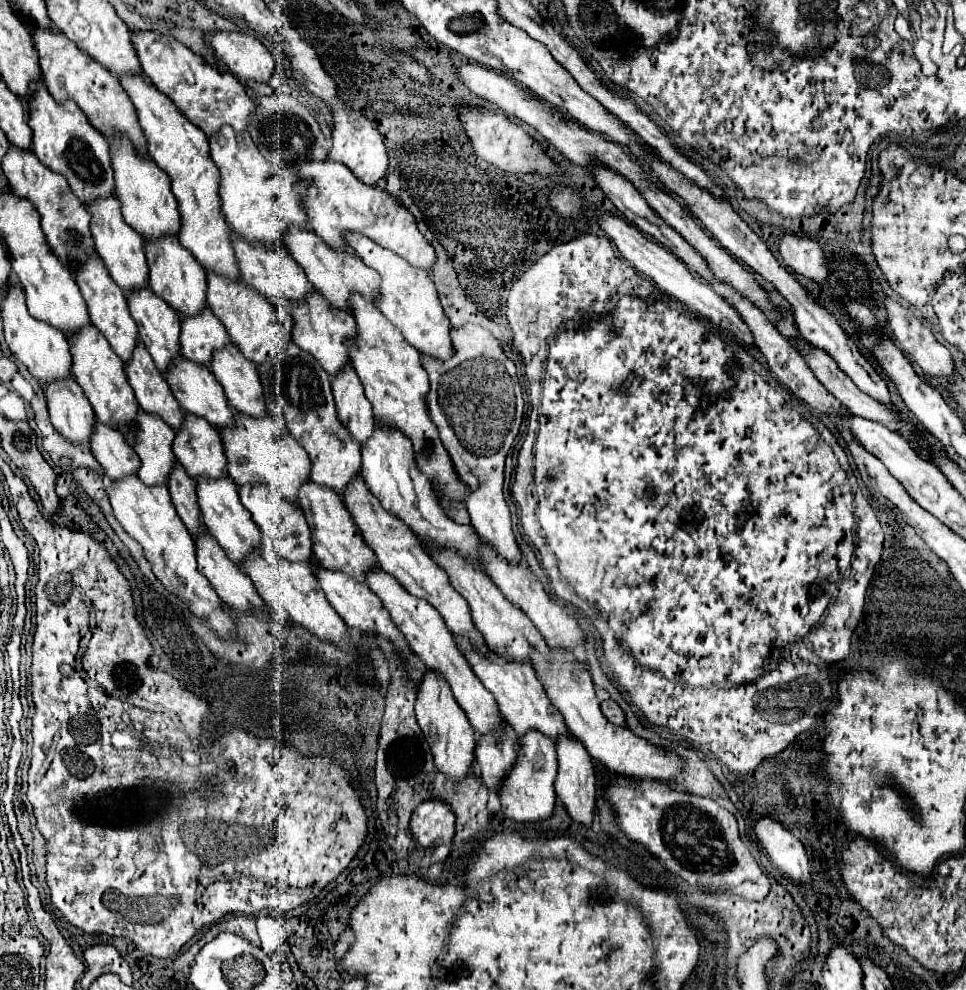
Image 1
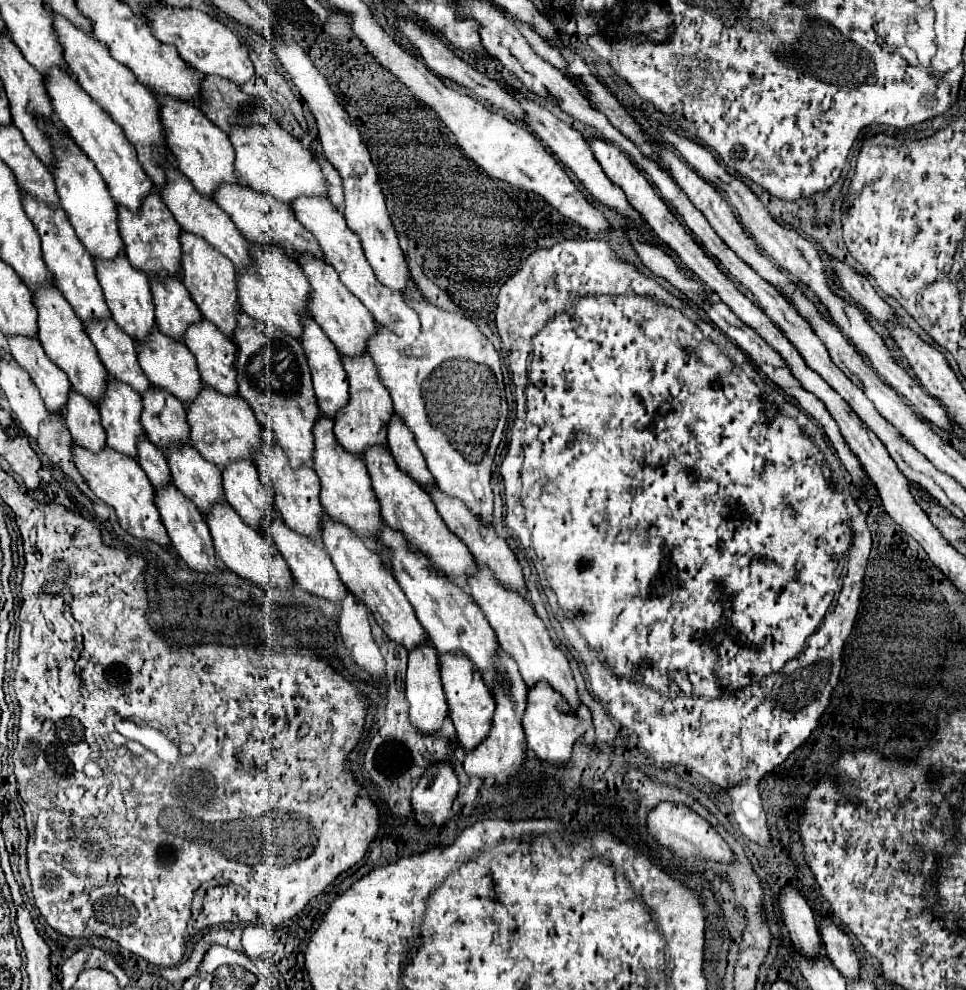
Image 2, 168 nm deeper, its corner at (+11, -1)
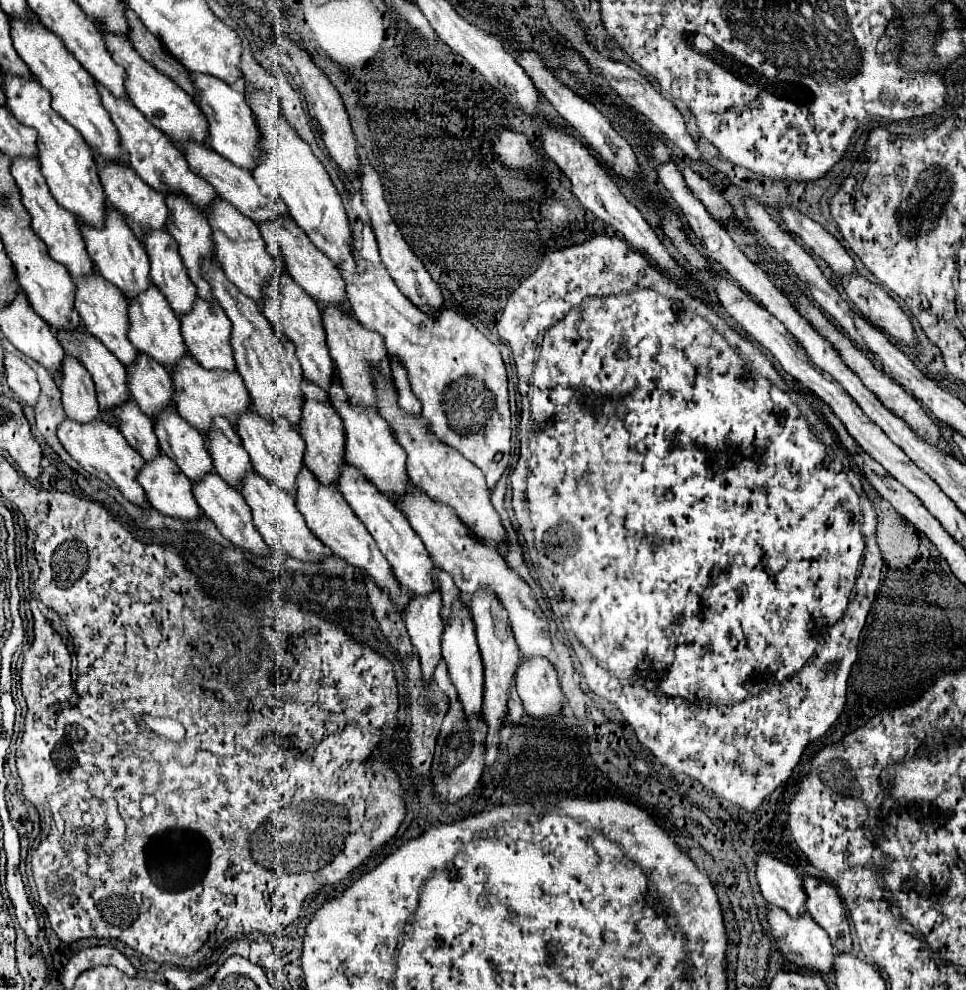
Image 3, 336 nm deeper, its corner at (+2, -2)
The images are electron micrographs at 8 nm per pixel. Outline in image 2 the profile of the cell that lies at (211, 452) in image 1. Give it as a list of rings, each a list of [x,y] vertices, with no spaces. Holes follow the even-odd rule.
[[[154,386],[142,394],[142,426],[158,448],[166,448],[170,442],[188,442],[190,436],[184,404],[174,394]]]

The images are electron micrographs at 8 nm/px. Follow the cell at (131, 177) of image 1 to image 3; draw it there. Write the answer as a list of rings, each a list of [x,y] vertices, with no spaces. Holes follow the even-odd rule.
[[[37,17],[31,23],[11,19],[11,37],[13,37],[13,45],[19,53],[19,57],[27,63],[27,67],[33,71],[37,81],[51,93],[53,109],[57,109],[57,113],[63,115],[65,121],[71,123],[83,135],[87,145],[93,147],[101,159],[127,163],[129,153],[121,145],[121,135],[119,135],[115,123],[111,121],[109,111],[101,105],[101,97],[95,87],[95,79],[65,49],[65,45],[59,41],[59,37],[55,37],[51,31],[41,27]]]

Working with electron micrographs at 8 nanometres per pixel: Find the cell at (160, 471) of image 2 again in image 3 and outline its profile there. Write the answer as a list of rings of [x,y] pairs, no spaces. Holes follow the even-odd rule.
[[[135,401],[115,409],[115,415],[121,419],[119,431],[129,441],[129,445],[145,461],[153,461],[153,457],[161,453],[161,449],[157,445],[157,437],[153,433],[153,421],[141,413],[141,409],[135,405]]]

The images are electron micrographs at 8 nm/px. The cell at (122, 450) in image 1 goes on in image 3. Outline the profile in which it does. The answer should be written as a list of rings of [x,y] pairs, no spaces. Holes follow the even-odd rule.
[[[71,355],[63,359],[63,373],[59,377],[59,389],[63,393],[63,407],[69,419],[91,423],[99,415],[95,397],[95,385],[89,371]]]

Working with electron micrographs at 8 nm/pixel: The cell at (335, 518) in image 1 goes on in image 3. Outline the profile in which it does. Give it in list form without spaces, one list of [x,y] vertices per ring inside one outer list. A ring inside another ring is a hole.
[[[247,411],[243,417],[239,417],[239,425],[235,427],[245,451],[249,453],[255,471],[265,477],[271,485],[287,491],[289,495],[297,497],[297,477],[305,467],[305,443],[299,435],[297,429],[291,429],[287,421],[277,419],[277,421],[265,421],[253,411]]]

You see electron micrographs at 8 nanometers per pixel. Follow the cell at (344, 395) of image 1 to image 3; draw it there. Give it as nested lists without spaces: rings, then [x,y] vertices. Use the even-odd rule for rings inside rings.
[[[289,275],[279,277],[275,285],[267,285],[267,301],[263,303],[263,315],[273,325],[273,329],[279,333],[279,321],[283,333],[295,343],[297,347],[297,357],[303,365],[303,375],[307,381],[317,385],[323,391],[329,391],[335,383],[335,363],[331,359],[329,347],[327,347],[327,335],[321,319],[321,309],[315,305],[315,301],[291,281]]]

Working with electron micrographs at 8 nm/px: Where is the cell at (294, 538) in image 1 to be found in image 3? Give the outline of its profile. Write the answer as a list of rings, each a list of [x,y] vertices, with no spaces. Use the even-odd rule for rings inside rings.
[[[215,417],[215,427],[207,435],[207,449],[213,457],[215,471],[235,489],[241,489],[247,473],[253,471],[251,457],[247,455],[241,437],[227,419]]]

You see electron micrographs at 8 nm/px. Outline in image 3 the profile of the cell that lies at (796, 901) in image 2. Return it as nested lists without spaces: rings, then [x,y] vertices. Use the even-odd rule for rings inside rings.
[[[761,855],[757,861],[757,879],[761,893],[769,903],[781,907],[791,917],[807,913],[807,893],[803,893],[803,877],[791,865],[777,861],[773,855]]]

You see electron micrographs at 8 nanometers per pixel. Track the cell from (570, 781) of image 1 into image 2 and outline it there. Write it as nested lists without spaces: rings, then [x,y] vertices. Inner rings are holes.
[[[538,680],[534,688],[528,688],[526,696],[526,712],[522,716],[522,728],[526,732],[526,742],[528,748],[542,760],[546,762],[568,762],[572,744],[592,726],[592,716],[590,710],[582,704],[576,710],[570,712],[570,704],[550,688],[550,684],[544,684],[544,680]]]

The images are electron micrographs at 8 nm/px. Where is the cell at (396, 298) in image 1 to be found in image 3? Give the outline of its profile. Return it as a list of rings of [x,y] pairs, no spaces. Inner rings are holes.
[[[253,91],[245,93],[253,115],[261,127],[261,149],[265,151],[263,161],[259,161],[252,175],[261,192],[271,199],[283,199],[293,221],[307,233],[307,237],[341,269],[351,259],[351,265],[357,273],[365,273],[355,263],[353,247],[353,225],[345,213],[343,201],[331,183],[323,163],[311,153],[309,145],[297,135],[297,131],[281,115],[279,105],[269,101],[265,93]]]

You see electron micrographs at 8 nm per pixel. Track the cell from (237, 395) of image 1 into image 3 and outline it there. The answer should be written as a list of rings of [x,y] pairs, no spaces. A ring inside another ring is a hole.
[[[197,299],[193,305],[193,311],[183,315],[179,321],[181,321],[181,333],[185,339],[187,351],[199,365],[203,365],[205,369],[235,371],[235,357],[231,347],[231,321],[217,303],[207,305],[207,301]]]

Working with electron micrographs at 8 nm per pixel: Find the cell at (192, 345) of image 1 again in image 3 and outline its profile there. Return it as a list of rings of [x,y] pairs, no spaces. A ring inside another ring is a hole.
[[[151,233],[145,249],[151,261],[151,281],[179,317],[187,315],[197,301],[197,289],[187,277],[187,269],[177,251],[177,241],[169,233]]]

